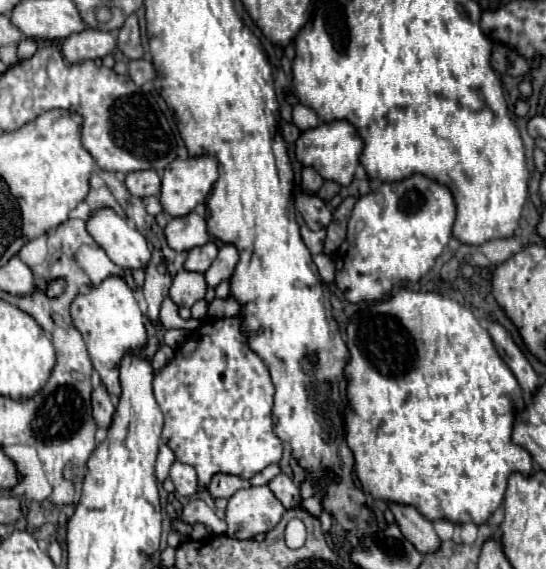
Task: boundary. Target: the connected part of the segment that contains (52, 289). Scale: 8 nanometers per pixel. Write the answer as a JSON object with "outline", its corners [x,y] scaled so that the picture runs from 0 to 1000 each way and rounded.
{"outline":[[[97,489],[97,492],[90,492],[90,496],[82,496],[82,520],[86,524],[104,524],[104,520],[112,520],[115,513],[119,513],[119,492],[115,489]]]}

